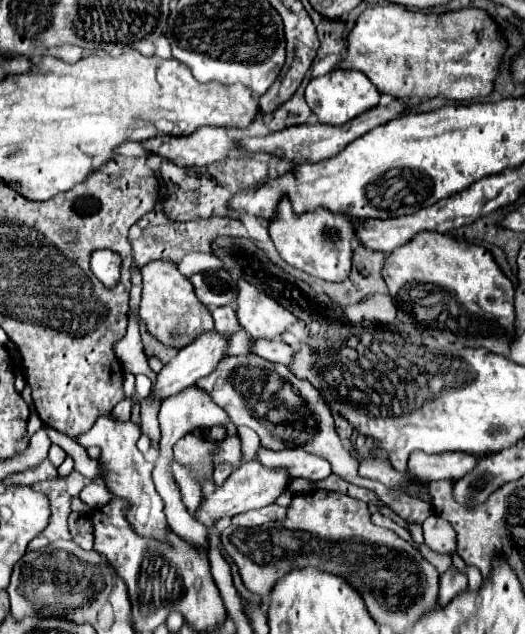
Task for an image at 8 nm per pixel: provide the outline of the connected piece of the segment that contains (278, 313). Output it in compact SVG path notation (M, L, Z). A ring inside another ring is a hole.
M237 280L237 318L251 338L279 338L297 318L245 280Z

